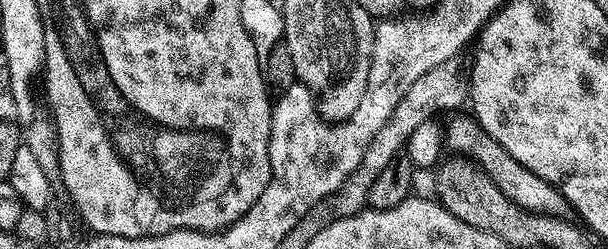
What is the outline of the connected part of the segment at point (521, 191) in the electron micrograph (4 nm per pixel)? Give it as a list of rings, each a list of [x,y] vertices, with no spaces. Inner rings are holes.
[[[461,116],[450,117],[453,119],[450,120],[449,127],[445,126],[443,130],[444,145],[448,149],[450,146],[453,149],[450,151],[454,155],[477,163],[481,167],[481,171],[489,177],[491,184],[495,184],[495,188],[499,188],[499,192],[503,192],[503,196],[507,196],[507,200],[519,204],[519,208],[530,210],[536,214],[550,214],[556,218],[564,218],[570,213],[569,201],[557,191],[557,188],[547,180],[535,176],[535,172],[523,168],[523,164],[519,164],[519,160],[515,160],[515,156],[511,156],[511,152],[507,152],[507,148],[499,145],[477,123],[476,118],[472,116],[457,117]]]

